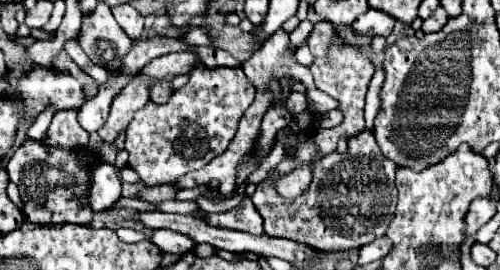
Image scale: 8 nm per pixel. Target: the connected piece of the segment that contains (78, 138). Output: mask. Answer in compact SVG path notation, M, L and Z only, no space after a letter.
M55 113L45 139L47 147L75 149L75 147L85 147L87 143L89 143L89 133L79 125L77 113Z

